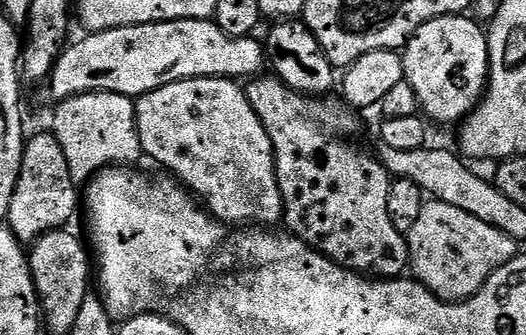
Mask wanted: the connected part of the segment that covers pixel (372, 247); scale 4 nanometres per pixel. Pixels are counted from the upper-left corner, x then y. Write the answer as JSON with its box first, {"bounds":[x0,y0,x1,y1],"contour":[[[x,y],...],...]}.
{"bounds":[245,76,411,280],"contour":[[[259,76],[248,81],[245,89],[253,112],[257,112],[273,144],[286,229],[313,247],[317,253],[325,255],[339,266],[344,266],[346,270],[374,276],[380,280],[404,277],[409,270],[411,254],[407,250],[405,235],[393,228],[393,220],[389,220],[389,188],[393,181],[391,173],[374,153],[366,154],[365,151],[339,139],[342,134],[355,134],[359,130],[359,122],[354,118],[356,115],[352,107],[335,96],[299,94],[285,85],[279,77],[267,77]]]}

